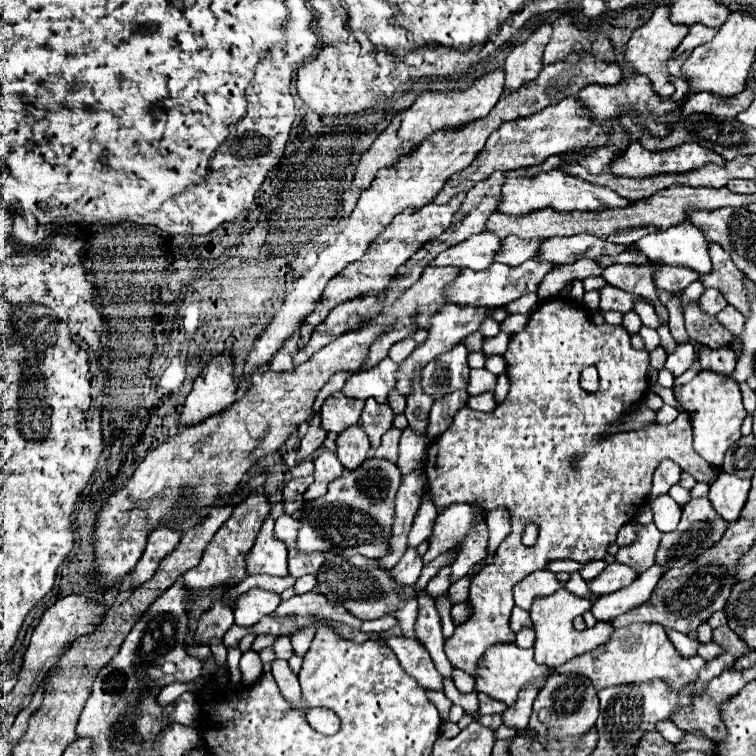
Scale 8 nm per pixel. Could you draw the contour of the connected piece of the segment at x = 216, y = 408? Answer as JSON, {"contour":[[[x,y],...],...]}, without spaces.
{"contour":[[[223,352],[211,358],[203,372],[195,378],[193,390],[187,396],[181,426],[199,424],[205,418],[225,410],[237,398],[237,384],[233,380],[233,352]]]}

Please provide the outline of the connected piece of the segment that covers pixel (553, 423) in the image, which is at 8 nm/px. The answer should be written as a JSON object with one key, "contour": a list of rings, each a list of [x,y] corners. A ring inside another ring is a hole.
{"contour":[[[569,298],[543,300],[539,306],[541,308],[529,316],[527,326],[509,340],[505,362],[511,388],[507,398],[495,408],[495,412],[489,414],[475,412],[469,406],[461,408],[455,414],[449,430],[429,446],[429,458],[425,460],[425,474],[429,482],[425,496],[435,502],[439,512],[453,502],[479,504],[487,512],[495,508],[507,508],[511,512],[511,534],[497,548],[495,562],[485,566],[471,582],[469,602],[473,606],[473,616],[459,624],[453,636],[445,642],[445,652],[451,664],[467,674],[475,674],[479,656],[483,656],[489,646],[499,642],[515,642],[515,634],[509,628],[513,586],[531,572],[543,570],[547,562],[557,558],[569,558],[581,564],[603,560],[607,546],[615,542],[619,528],[635,520],[641,506],[647,502],[653,472],[661,460],[669,458],[677,462],[697,482],[711,484],[719,476],[719,468],[711,468],[693,450],[693,430],[687,411],[680,412],[671,424],[655,423],[639,430],[637,434],[601,436],[601,432],[607,430],[607,424],[617,424],[625,408],[637,404],[649,390],[649,352],[635,350],[623,326],[593,324],[589,310]],[[591,364],[597,366],[601,382],[599,392],[595,394],[589,394],[579,386],[579,372]],[[527,524],[539,526],[537,544],[531,548],[523,546],[521,542]]]}

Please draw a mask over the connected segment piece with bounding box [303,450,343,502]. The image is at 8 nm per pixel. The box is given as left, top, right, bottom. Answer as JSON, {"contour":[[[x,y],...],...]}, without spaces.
{"contour":[[[327,450],[327,452],[319,454],[313,460],[313,464],[315,464],[315,472],[313,472],[315,482],[307,488],[307,492],[303,496],[307,502],[309,500],[317,500],[319,496],[323,496],[327,492],[327,484],[343,474],[343,466],[341,466],[339,458],[335,456],[335,452]]]}

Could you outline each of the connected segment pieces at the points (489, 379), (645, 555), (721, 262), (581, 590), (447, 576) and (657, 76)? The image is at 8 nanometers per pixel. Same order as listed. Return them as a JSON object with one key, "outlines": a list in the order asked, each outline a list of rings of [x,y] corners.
{"outlines":[[[[471,370],[467,392],[469,396],[479,396],[483,392],[493,392],[495,384],[497,384],[497,376],[491,374],[489,370]]],[[[637,524],[637,538],[629,546],[619,548],[615,558],[617,562],[627,564],[637,572],[645,572],[647,568],[651,568],[651,564],[655,564],[655,552],[659,548],[659,540],[661,532],[655,528],[655,524],[647,526]]],[[[711,244],[709,254],[713,260],[713,270],[709,274],[701,274],[703,286],[721,290],[725,300],[735,306],[745,318],[749,318],[749,300],[743,286],[745,274],[733,264],[731,256],[719,244]]],[[[571,572],[571,578],[569,578],[569,582],[567,582],[565,586],[569,586],[569,590],[571,590],[573,594],[577,594],[577,596],[583,596],[583,598],[595,600],[595,594],[591,594],[591,592],[589,592],[587,582],[579,576],[579,572]]],[[[451,564],[443,566],[443,568],[437,572],[437,576],[429,580],[427,592],[429,592],[429,596],[441,596],[441,594],[447,592],[449,586],[451,586]]],[[[661,6],[653,12],[653,16],[649,18],[649,22],[645,22],[643,26],[639,26],[629,44],[627,44],[627,50],[625,50],[625,58],[631,62],[631,66],[635,68],[635,72],[639,74],[645,74],[651,82],[653,82],[653,88],[659,96],[665,96],[665,98],[671,98],[671,94],[675,92],[675,86],[671,84],[669,80],[669,70],[667,70],[667,60],[671,58],[671,52],[681,44],[681,40],[687,36],[689,32],[689,26],[685,24],[673,24],[669,20],[669,6]]]]}

